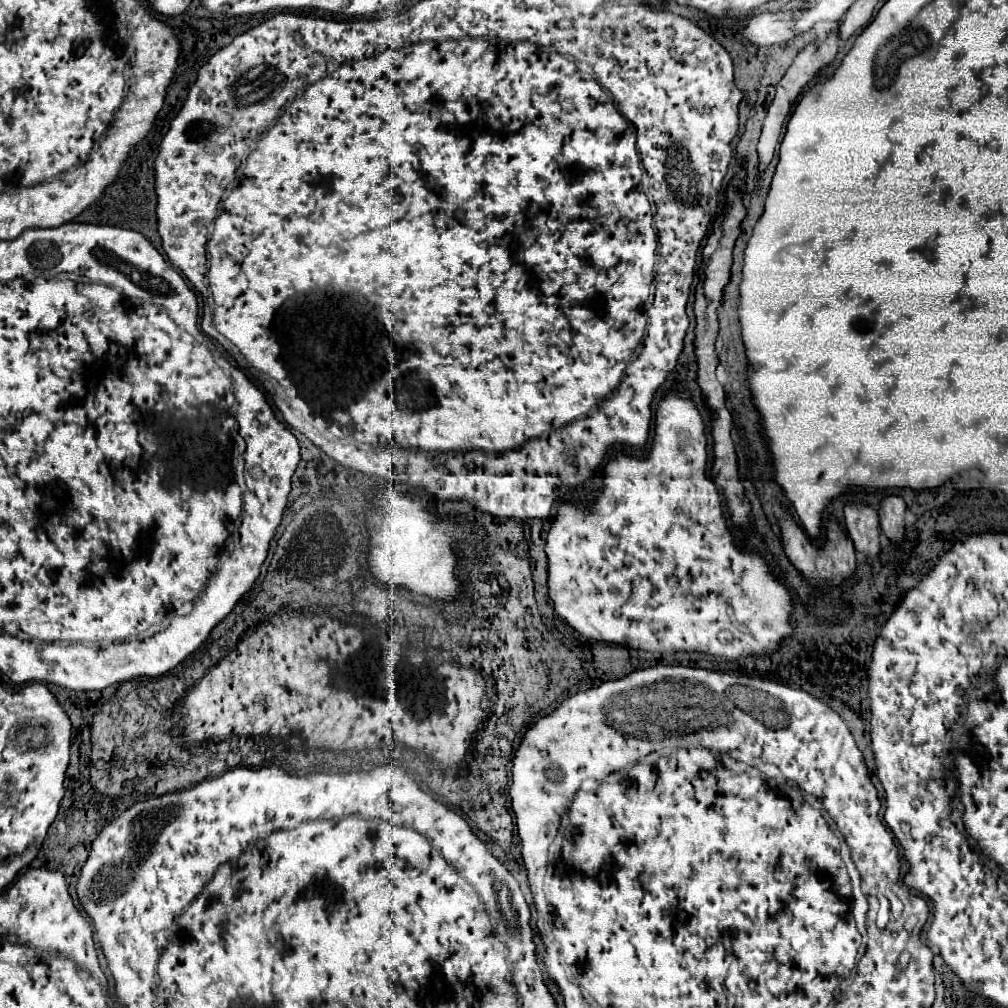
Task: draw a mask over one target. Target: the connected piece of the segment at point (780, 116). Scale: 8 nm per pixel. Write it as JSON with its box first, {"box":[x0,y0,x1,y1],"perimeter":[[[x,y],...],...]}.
{"box":[758,27,840,169],"perimeter":[[[836,27],[836,29],[832,29],[832,31],[828,33],[828,37],[826,37],[820,45],[816,45],[816,43],[806,45],[806,47],[796,55],[796,59],[794,59],[794,63],[790,65],[790,69],[786,71],[784,79],[778,83],[778,87],[776,87],[776,97],[774,97],[772,105],[768,107],[768,115],[766,115],[764,127],[762,127],[762,137],[760,137],[760,143],[758,143],[760,169],[766,169],[766,165],[770,163],[770,159],[772,159],[772,155],[774,155],[774,149],[776,149],[776,143],[778,143],[778,137],[780,137],[780,133],[782,133],[782,125],[784,125],[784,121],[786,121],[786,117],[788,117],[792,105],[794,105],[794,101],[798,99],[800,91],[816,77],[816,73],[818,73],[822,67],[826,67],[826,65],[834,59],[838,47],[840,47],[840,35],[838,35],[838,27]]]}

